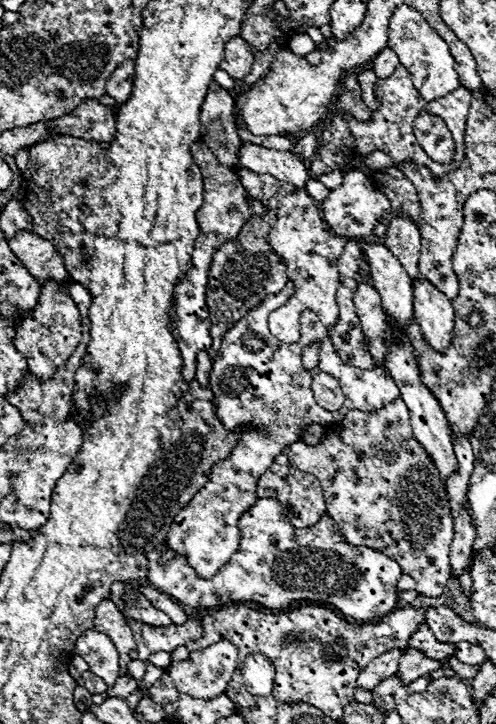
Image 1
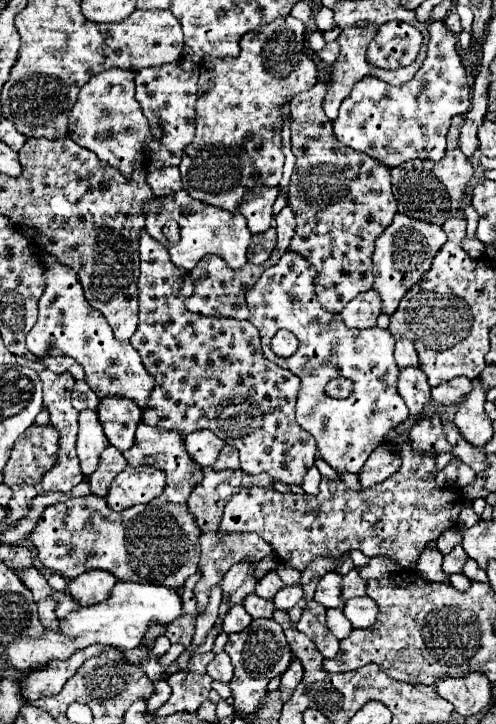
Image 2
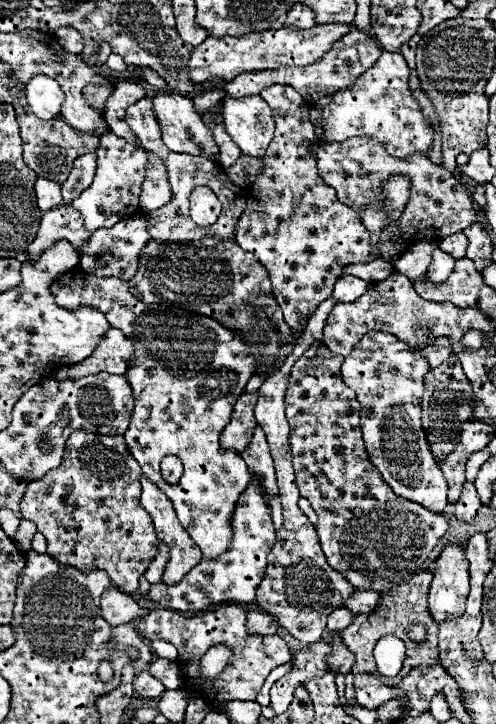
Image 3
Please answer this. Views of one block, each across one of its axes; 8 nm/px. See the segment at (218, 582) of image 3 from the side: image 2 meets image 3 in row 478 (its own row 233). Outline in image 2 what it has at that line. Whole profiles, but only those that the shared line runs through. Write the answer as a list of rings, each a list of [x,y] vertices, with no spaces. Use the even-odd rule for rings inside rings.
[[[256,186],[240,204],[240,212],[248,220],[248,230],[252,234],[264,232],[272,226],[272,204],[278,196],[278,188]]]

